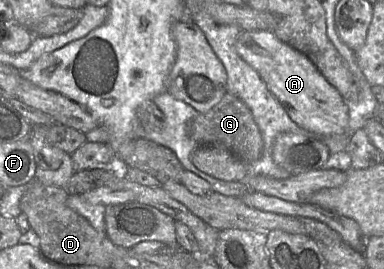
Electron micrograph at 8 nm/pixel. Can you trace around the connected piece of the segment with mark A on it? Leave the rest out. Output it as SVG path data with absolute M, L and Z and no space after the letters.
M242 31L239 35L237 42L236 42L236 51L238 55L247 62L253 69L255 69L262 80L265 82L269 91L277 98L277 100L282 104L284 109L286 110L289 117L294 121L299 127L302 129L315 134L317 136L331 136L331 135L340 135L348 130L349 126L349 113L348 107L346 105L345 99L341 96L336 88L334 88L319 72L319 70L315 67L315 65L311 62L311 60L304 55L303 53L299 52L298 50L294 49L290 45L280 41L273 32L270 31Z

